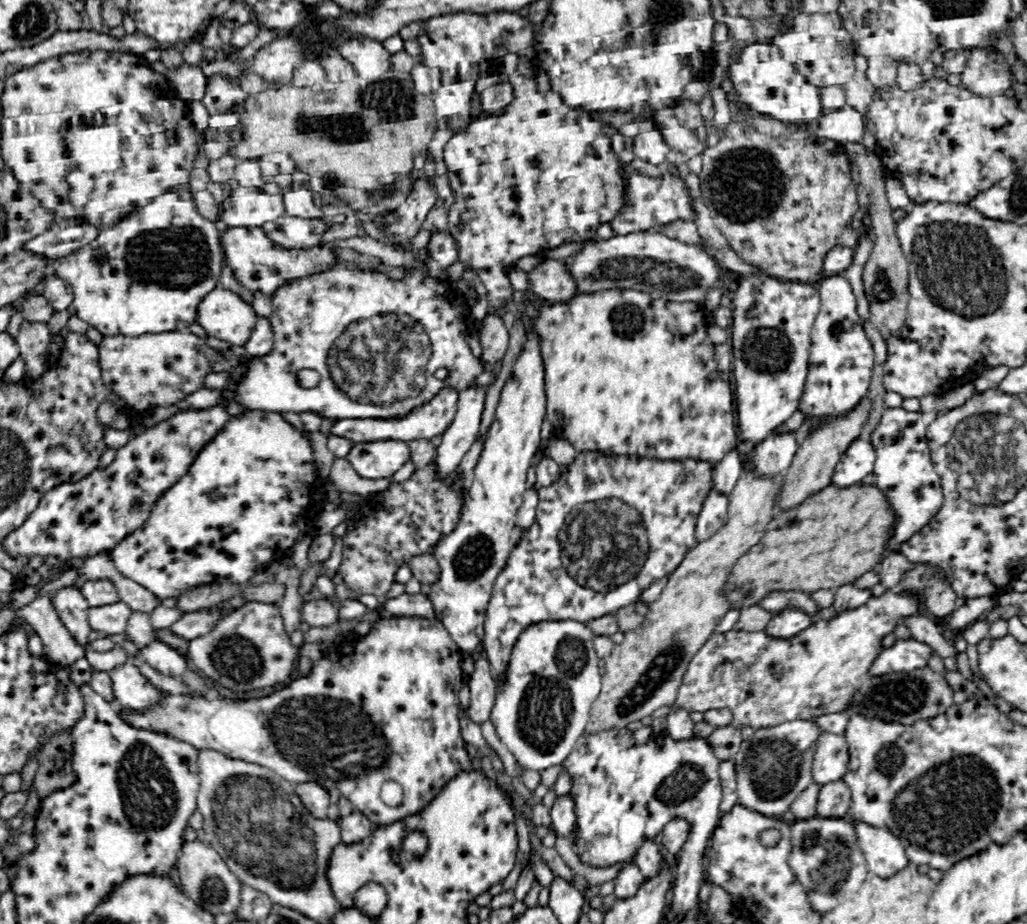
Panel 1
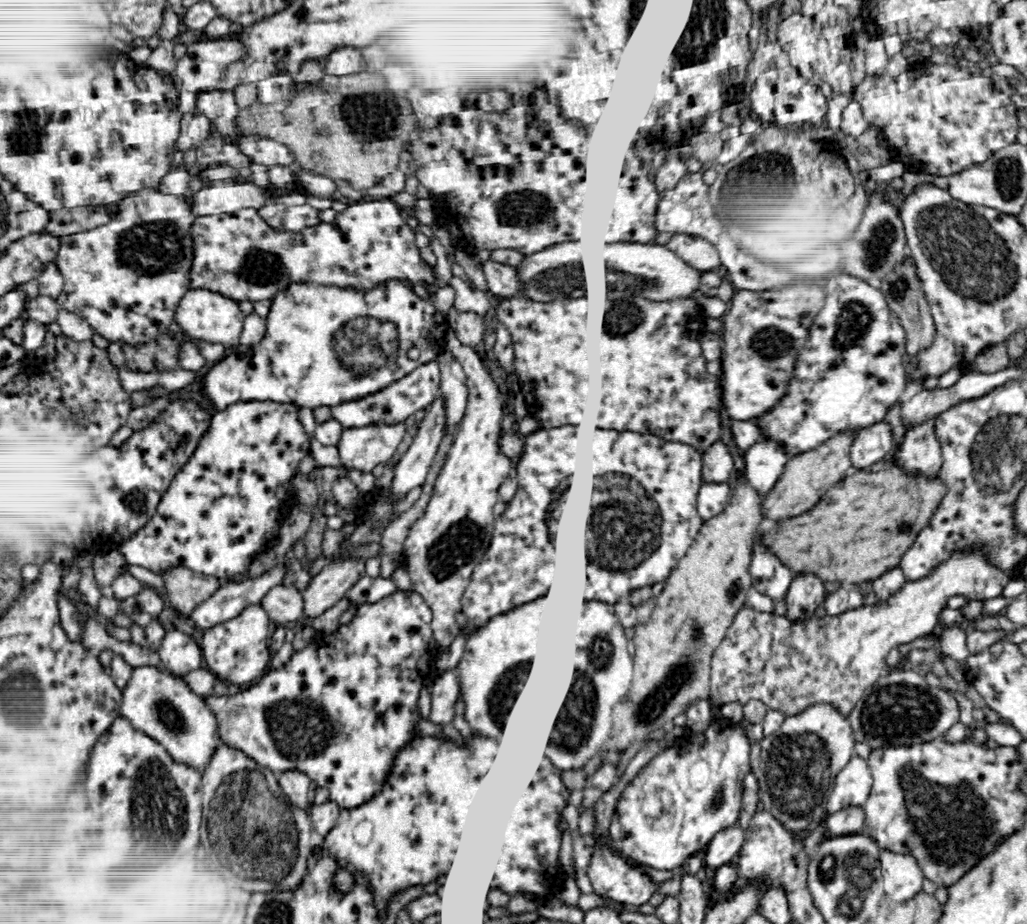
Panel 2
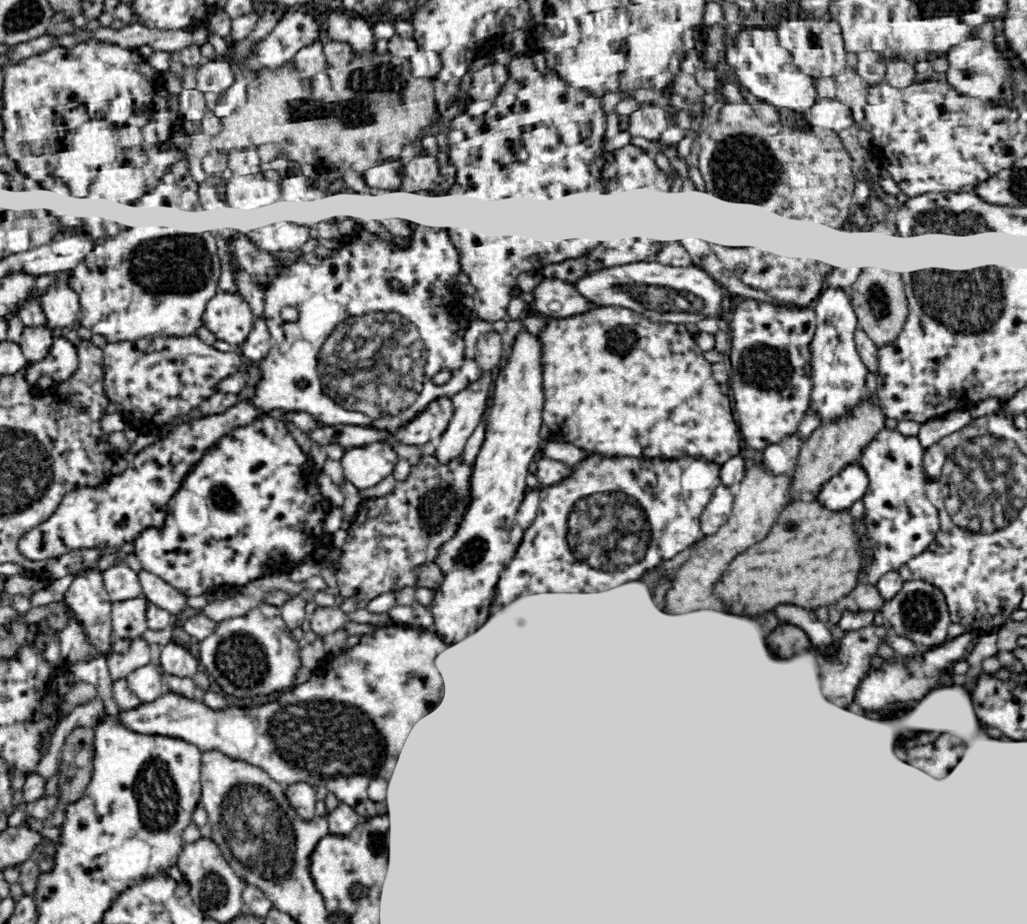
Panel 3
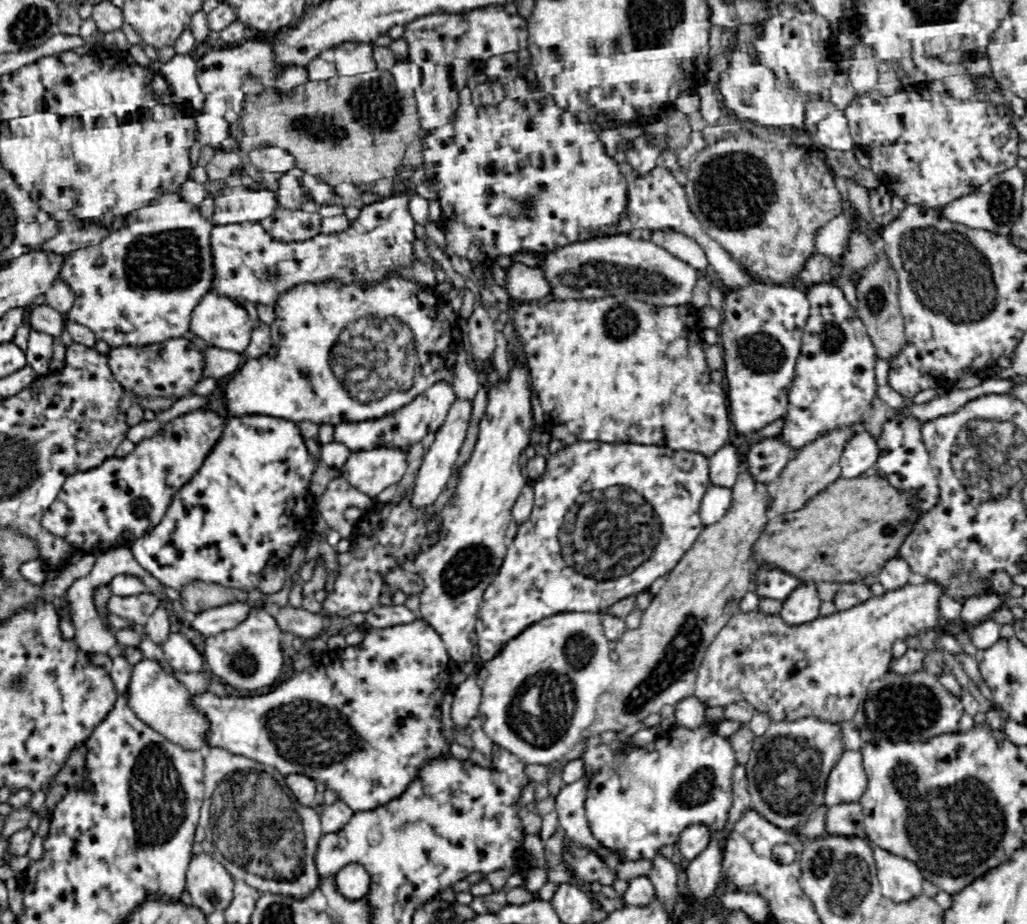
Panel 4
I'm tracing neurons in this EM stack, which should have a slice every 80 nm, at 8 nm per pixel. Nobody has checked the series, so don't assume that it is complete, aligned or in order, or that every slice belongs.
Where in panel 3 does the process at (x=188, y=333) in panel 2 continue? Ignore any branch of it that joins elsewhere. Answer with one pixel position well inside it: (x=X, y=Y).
(x=229, y=318)

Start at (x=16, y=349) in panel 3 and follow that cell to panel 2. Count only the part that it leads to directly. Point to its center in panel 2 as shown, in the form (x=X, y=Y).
(x=1, y=352)

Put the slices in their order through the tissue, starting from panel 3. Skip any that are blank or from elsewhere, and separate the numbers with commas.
3, 1, 4, 2

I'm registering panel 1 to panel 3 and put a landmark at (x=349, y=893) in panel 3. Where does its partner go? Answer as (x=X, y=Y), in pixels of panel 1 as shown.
(x=364, y=899)

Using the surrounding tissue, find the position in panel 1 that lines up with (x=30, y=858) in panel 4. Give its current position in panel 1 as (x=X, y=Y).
(x=15, y=847)

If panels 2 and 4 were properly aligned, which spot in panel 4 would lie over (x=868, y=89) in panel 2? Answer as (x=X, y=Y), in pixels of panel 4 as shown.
(x=855, y=106)

